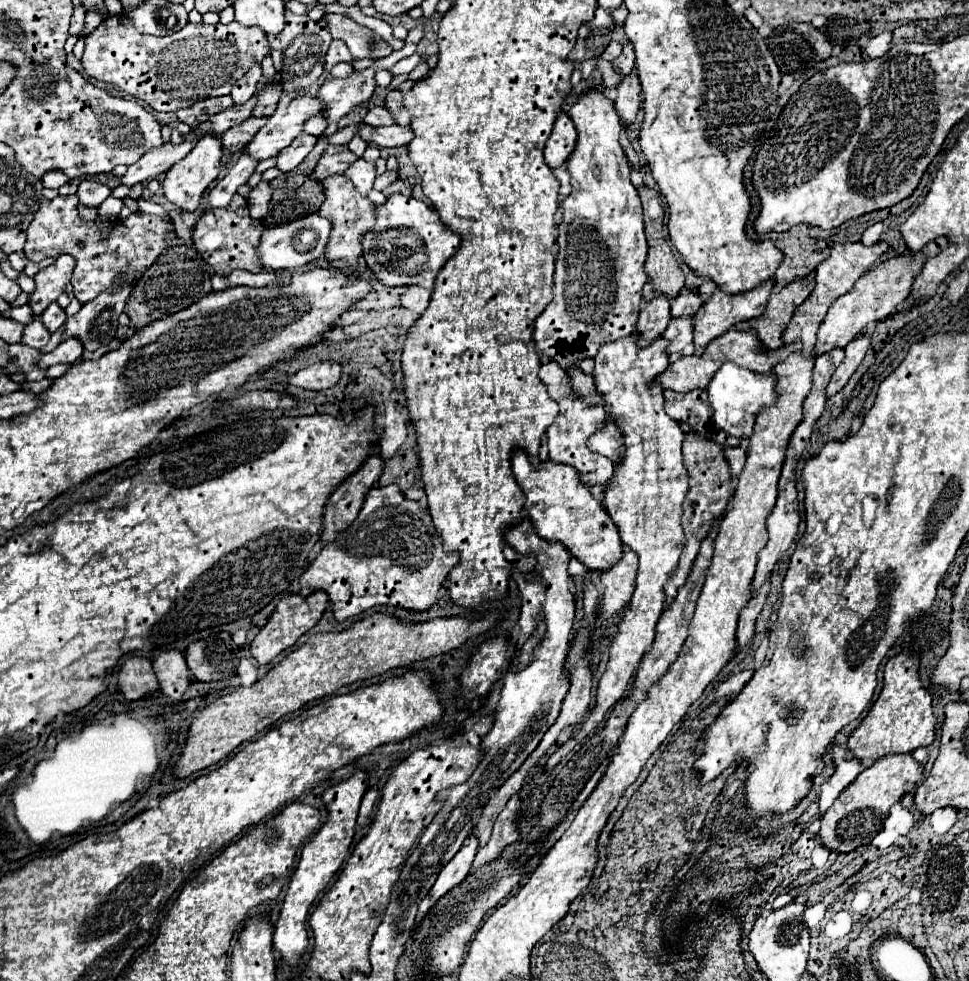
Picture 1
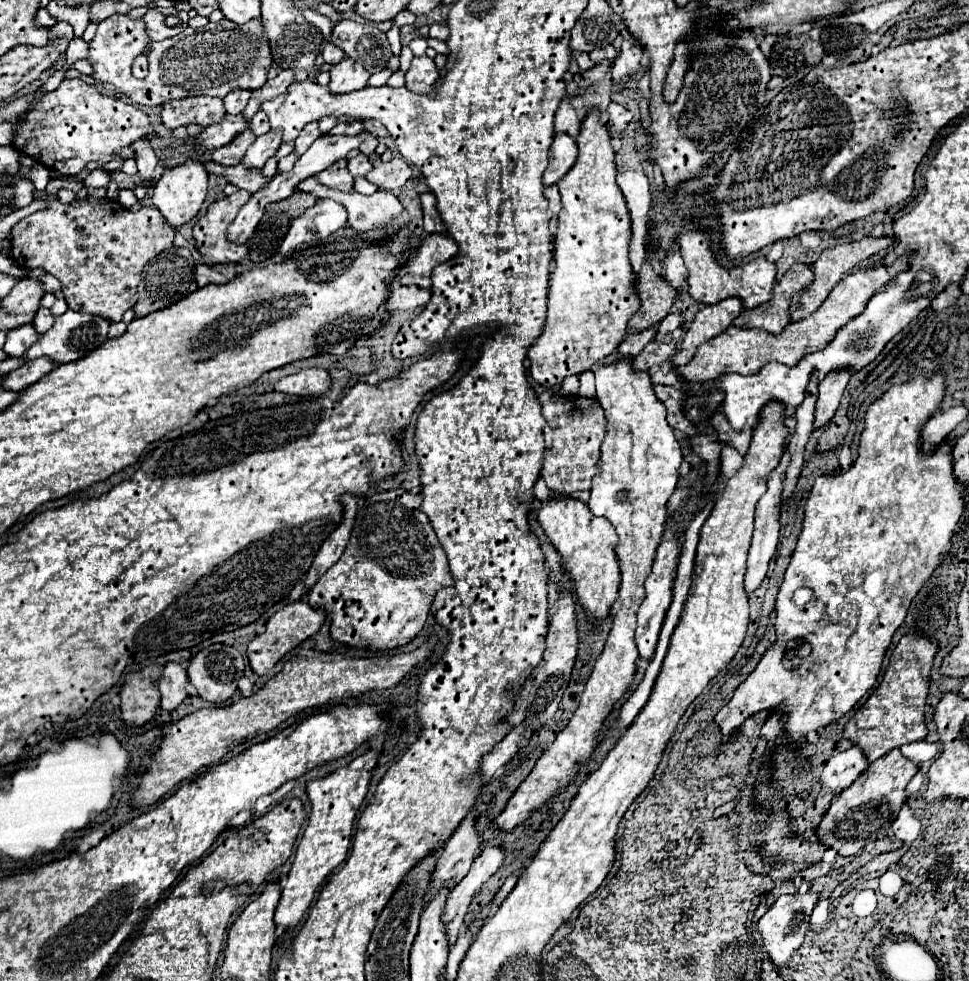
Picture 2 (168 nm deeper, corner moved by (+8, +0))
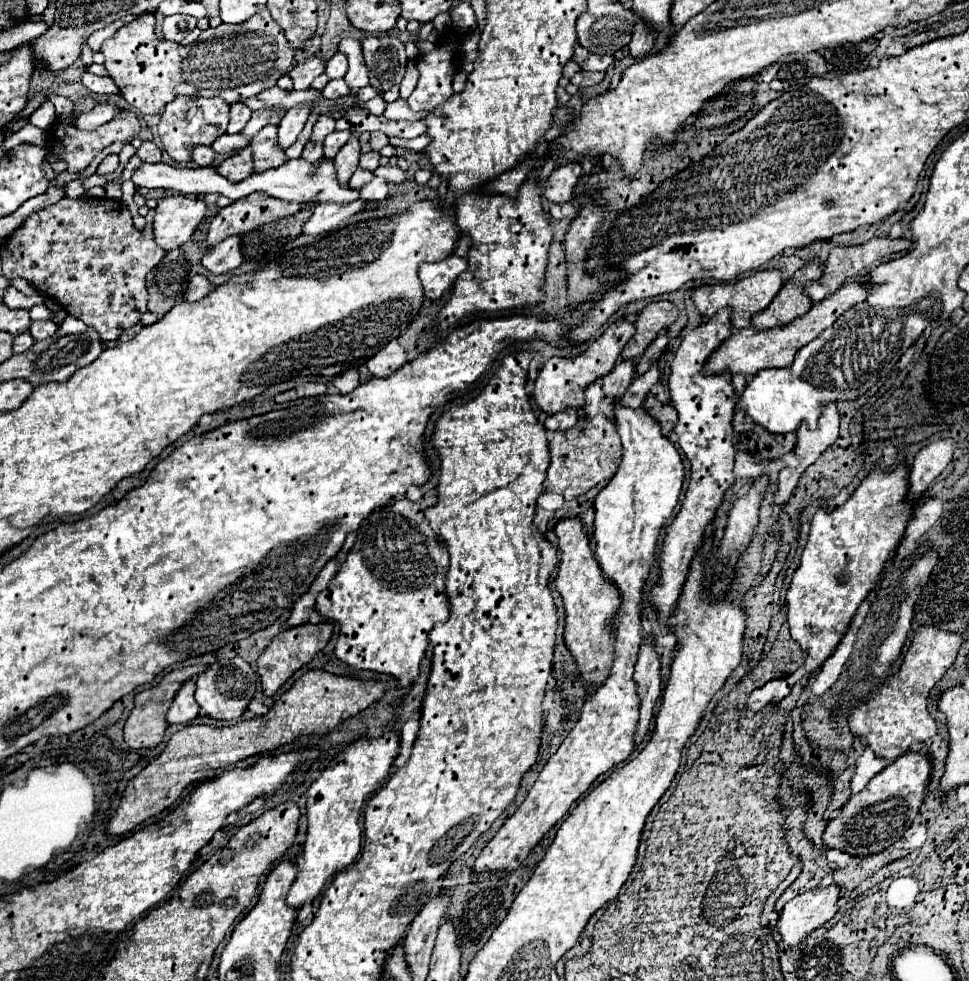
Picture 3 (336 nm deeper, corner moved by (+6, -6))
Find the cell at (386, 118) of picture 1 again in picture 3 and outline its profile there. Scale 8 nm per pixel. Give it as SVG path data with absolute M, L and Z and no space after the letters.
M333 131L327 139L325 139L325 157L333 159L337 155L337 151L351 139L351 131Z

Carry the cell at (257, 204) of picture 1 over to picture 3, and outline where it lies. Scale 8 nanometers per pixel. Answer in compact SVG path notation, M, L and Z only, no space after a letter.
M231 235L227 237L223 243L219 243L217 247L209 249L203 257L203 265L219 275L219 273L227 273L235 267L239 267L243 263L243 255L241 255L241 239L243 235Z

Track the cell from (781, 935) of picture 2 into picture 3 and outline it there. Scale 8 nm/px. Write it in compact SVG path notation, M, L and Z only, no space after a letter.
M829 885L801 893L789 903L785 903L779 921L775 923L783 945L793 949L811 931L825 925L837 913L839 897L841 889L837 885Z

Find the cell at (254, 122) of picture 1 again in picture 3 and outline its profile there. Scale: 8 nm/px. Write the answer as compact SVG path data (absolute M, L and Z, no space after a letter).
M247 145L241 151L223 159L223 163L217 167L217 171L223 177L229 177L229 181L241 181L241 177L247 177L253 171L253 151L251 151L251 147Z

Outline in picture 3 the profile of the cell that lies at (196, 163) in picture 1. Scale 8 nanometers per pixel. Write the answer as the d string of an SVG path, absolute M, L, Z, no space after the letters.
M171 195L161 199L155 207L153 219L157 245L165 251L181 247L185 241L189 241L199 221L205 217L205 209L205 203L197 197Z

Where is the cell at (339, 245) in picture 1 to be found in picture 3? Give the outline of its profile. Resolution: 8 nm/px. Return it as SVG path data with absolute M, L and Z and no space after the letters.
M353 135L353 141L349 141L333 159L335 163L335 175L341 187L347 185L347 181L351 179L351 175L357 169L357 161L359 161L359 135Z

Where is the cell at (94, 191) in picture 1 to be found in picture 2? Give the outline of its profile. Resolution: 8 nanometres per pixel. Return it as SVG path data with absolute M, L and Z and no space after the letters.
M93 169L85 177L85 187L105 187L109 183L109 171L105 169Z

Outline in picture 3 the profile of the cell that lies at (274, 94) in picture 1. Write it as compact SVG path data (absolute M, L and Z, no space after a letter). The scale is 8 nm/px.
M275 125L263 127L251 139L251 149L253 149L253 159L255 159L257 171L275 169L277 165L283 165L287 161L285 153L281 153L281 149L277 149L277 127Z

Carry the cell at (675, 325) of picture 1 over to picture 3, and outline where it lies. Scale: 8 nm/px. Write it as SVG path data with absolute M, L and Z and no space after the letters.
M653 363L647 373L635 377L631 381L631 385L627 387L627 391L623 395L623 401L627 401L627 407L641 407L645 397L647 397L647 393L653 389L653 385L657 381L659 381L659 365Z

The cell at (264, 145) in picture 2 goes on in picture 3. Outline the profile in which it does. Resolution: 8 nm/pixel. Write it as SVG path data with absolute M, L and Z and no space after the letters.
M291 109L279 123L279 133L277 133L277 145L281 149L287 149L295 143L297 135L301 133L305 121L309 117L309 109Z

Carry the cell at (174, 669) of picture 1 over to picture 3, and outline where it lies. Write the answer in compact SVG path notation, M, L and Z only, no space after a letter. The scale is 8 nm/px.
M185 681L181 685L181 689L177 691L177 695L167 711L167 723L187 723L199 715L199 705L193 697L193 691L195 691L193 681Z

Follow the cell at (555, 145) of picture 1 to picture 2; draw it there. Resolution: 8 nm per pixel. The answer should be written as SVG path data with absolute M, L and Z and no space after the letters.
M557 133L549 149L549 167L543 173L543 185L555 185L577 159L577 145L567 133Z

